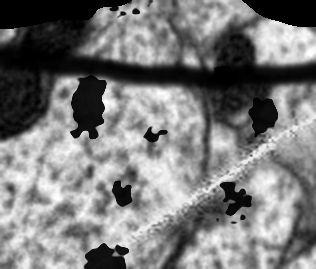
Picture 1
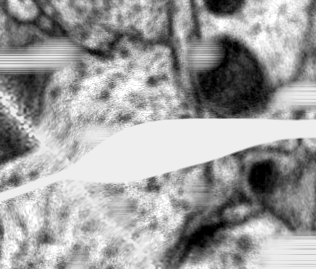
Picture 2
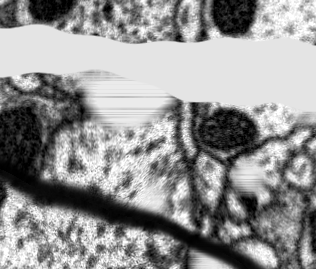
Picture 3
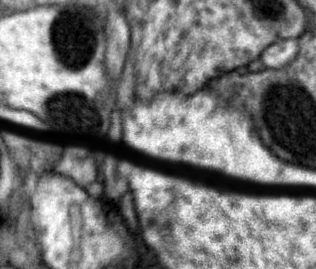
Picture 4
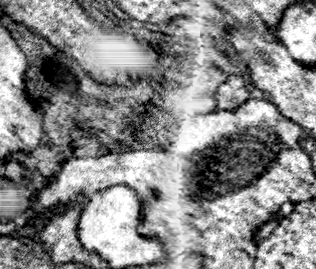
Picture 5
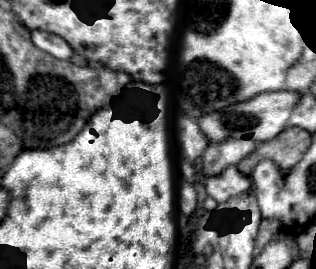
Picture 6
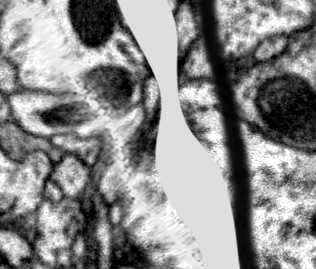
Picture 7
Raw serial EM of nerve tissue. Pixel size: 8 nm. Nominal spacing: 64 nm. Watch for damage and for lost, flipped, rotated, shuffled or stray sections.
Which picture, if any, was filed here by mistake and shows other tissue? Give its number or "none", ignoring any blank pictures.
5

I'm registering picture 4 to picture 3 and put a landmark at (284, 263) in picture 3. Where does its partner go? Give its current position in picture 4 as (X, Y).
(24, 200)

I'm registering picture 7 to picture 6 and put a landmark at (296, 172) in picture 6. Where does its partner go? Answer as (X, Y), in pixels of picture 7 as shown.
(8, 170)

